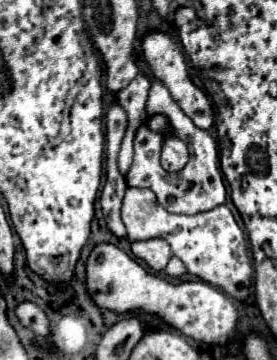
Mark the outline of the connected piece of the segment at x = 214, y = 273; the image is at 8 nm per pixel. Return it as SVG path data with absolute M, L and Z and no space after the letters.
M129 188L121 208L123 224L127 228L127 238L135 240L149 240L149 238L163 238L169 242L173 254L183 260L187 270L225 290L229 296L237 300L245 300L249 296L253 266L247 258L247 242L244 230L237 226L231 210L226 204L217 206L209 212L195 215L169 214L157 200L151 190Z

